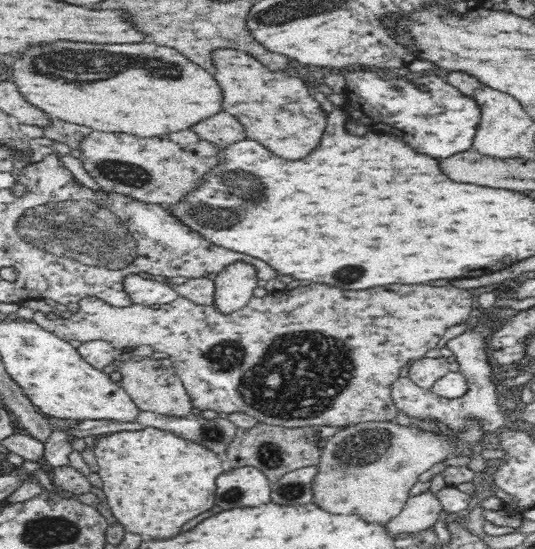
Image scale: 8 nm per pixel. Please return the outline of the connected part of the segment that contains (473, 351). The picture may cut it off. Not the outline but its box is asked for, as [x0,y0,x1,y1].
[391,328,506,440]

